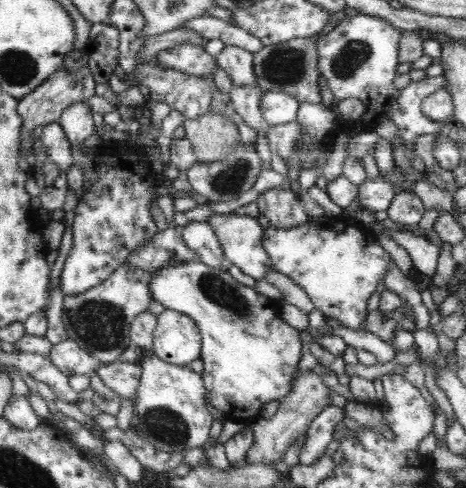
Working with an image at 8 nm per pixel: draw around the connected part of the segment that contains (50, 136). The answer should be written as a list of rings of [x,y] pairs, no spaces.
[[[58,122],[45,125],[41,142],[46,147],[47,159],[54,161],[62,171],[74,165],[72,147]]]

